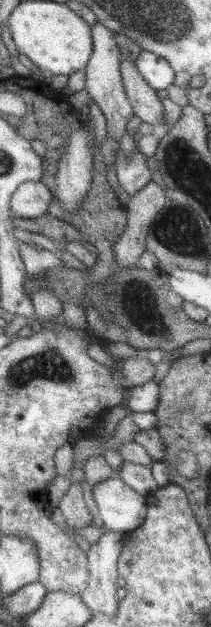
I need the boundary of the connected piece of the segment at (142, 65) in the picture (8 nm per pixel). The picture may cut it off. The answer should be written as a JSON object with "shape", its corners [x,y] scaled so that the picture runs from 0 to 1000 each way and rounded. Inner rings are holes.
{"shape":[[[673,78],[635,102],[692,132],[730,144],[791,144],[825,134],[834,118],[782,93]]]}

